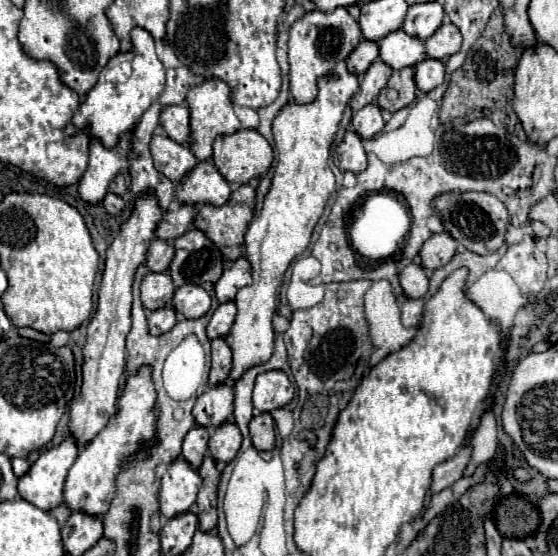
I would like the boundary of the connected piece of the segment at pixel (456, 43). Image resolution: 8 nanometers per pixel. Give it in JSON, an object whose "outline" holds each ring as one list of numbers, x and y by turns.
{"outline":[[445,22,431,38,425,40,427,56,435,60,445,60,457,54,459,48,461,48,461,34,451,22]]}

